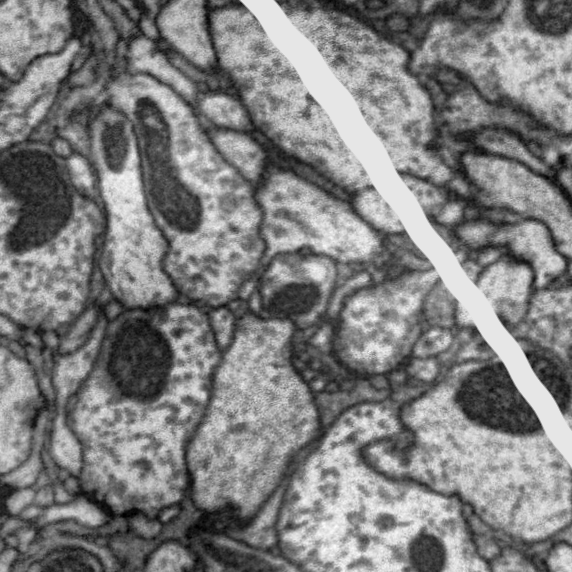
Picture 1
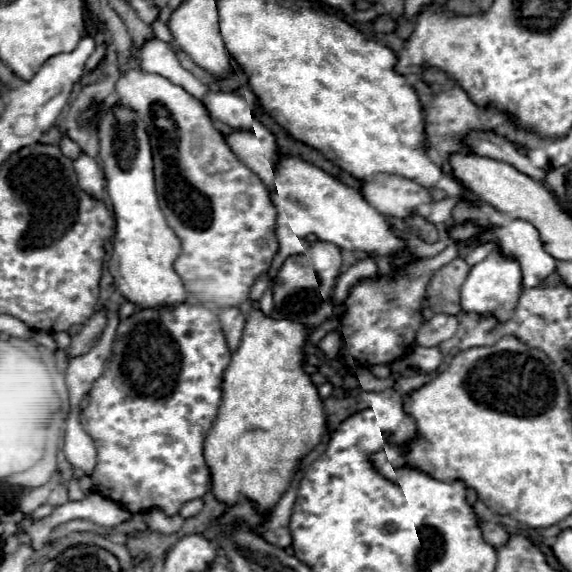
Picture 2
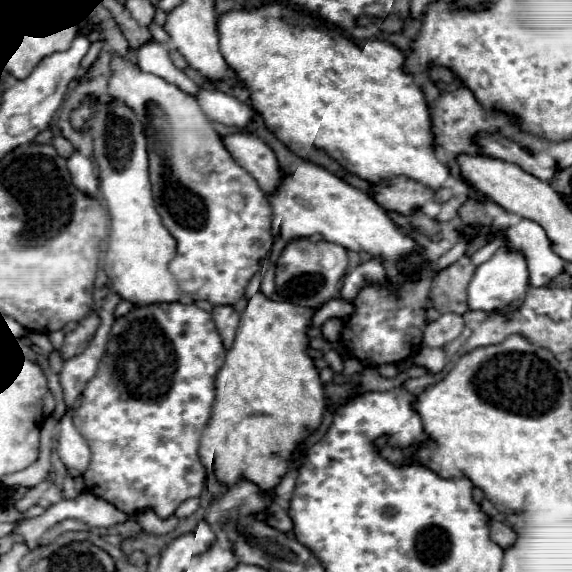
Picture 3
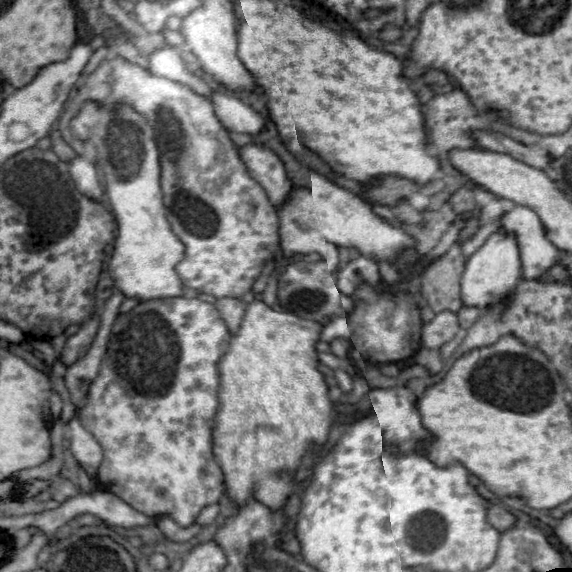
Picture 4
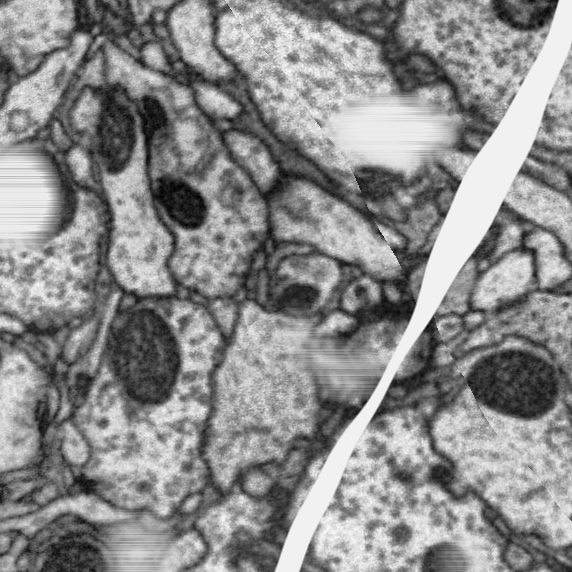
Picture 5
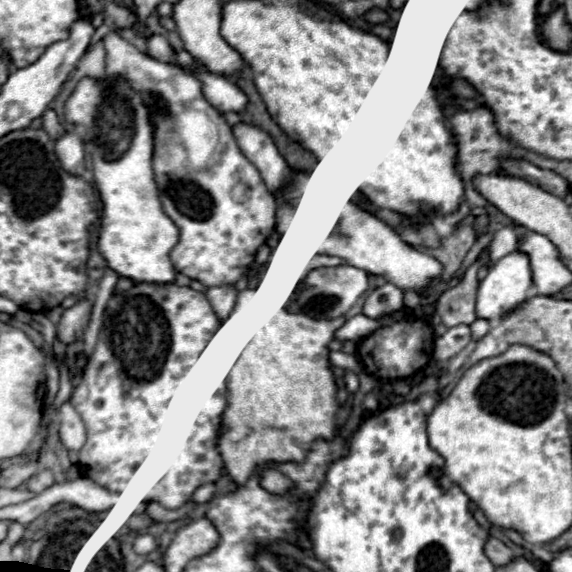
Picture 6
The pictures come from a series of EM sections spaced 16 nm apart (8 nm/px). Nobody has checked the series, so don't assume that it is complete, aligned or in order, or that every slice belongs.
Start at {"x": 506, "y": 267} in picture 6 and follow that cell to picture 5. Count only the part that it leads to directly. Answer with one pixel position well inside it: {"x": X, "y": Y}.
{"x": 510, "y": 280}

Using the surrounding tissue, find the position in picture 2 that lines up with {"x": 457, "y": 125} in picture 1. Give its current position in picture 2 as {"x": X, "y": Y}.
{"x": 443, "y": 125}

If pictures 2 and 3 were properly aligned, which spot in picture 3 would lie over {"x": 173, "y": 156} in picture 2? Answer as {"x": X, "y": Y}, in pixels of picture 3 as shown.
{"x": 167, "y": 156}

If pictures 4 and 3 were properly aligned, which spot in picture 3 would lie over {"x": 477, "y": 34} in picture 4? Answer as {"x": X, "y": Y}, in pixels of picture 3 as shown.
{"x": 484, "y": 32}

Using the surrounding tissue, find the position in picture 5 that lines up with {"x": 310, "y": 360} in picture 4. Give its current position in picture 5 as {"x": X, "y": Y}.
{"x": 299, "y": 361}

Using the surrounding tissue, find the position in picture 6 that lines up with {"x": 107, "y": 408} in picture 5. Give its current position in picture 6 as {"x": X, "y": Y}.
{"x": 104, "y": 388}

